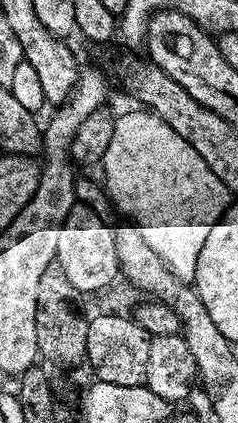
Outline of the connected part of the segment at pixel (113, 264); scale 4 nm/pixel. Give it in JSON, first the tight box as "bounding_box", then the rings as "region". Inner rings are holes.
{"bounding_box":[56,206,121,294],"region":[[[75,206],[71,209],[63,222],[63,230],[59,230],[59,250],[57,251],[56,265],[67,274],[71,286],[75,286],[75,290],[79,290],[82,294],[104,293],[116,281],[113,279],[118,279],[121,267],[119,266],[119,254],[115,254],[113,230],[114,225],[112,223],[103,222],[102,219],[95,216],[92,210],[82,206]]]}

